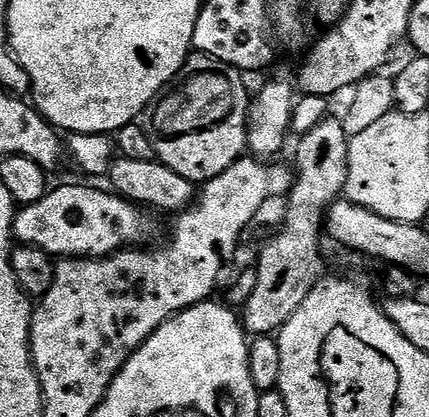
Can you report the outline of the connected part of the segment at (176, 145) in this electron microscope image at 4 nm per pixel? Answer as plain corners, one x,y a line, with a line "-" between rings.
189,55
182,70
167,84
146,112
146,127
150,142
154,142
156,159
170,166
174,174
193,182
207,182
218,178
222,170
245,155
248,148
248,105
250,91
239,68
232,68
213,56

